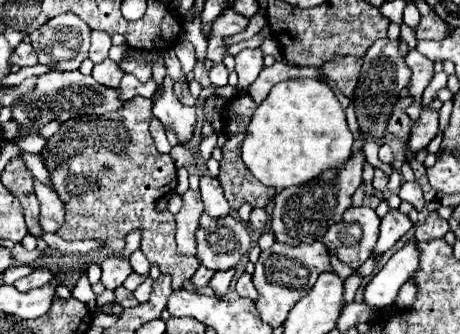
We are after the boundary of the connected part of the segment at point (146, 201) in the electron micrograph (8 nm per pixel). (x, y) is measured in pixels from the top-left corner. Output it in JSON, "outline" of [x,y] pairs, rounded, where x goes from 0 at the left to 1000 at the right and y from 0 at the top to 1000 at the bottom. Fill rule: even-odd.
{"outline":[[[291,290],[270,308],[270,326],[257,326],[252,338],[235,344],[191,344],[191,350],[161,350],[157,362],[143,362],[130,374],[126,398],[100,416],[100,440],[87,452],[91,482],[109,518],[109,542],[117,572],[126,578],[130,602],[143,626],[143,662],[122,692],[143,722],[174,722],[174,716],[209,716],[222,722],[226,740],[261,769],[274,734],[274,704],[283,692],[304,692],[304,751],[317,763],[317,775],[330,793],[343,793],[348,817],[365,817],[374,829],[374,859],[391,865],[404,835],[413,835],[430,805],[430,775],[383,757],[383,668],[378,644],[365,632],[343,632],[339,608],[352,596],[352,584],[383,566],[383,494],[370,464],[348,458],[335,440],[330,404],[322,392],[330,356],[330,302],[313,290]]]}

